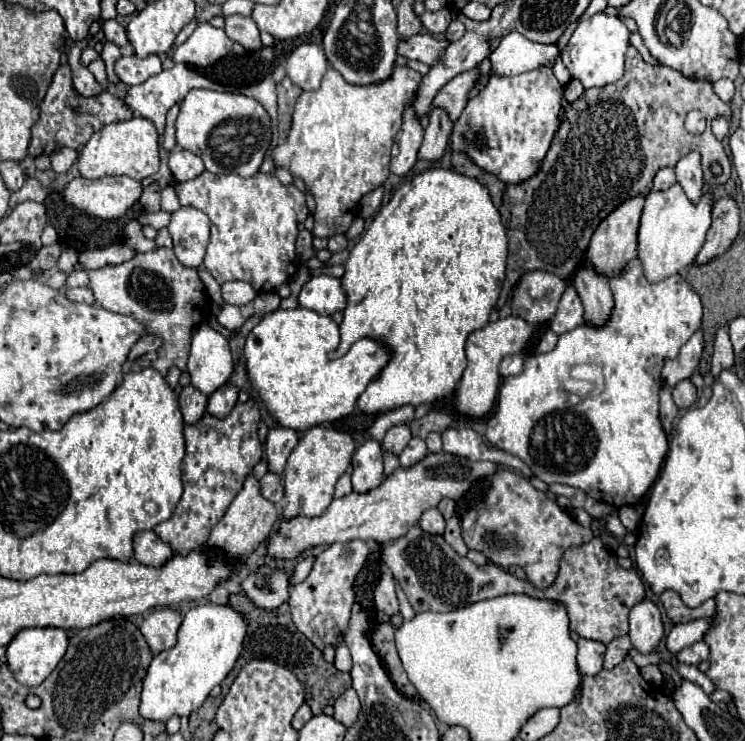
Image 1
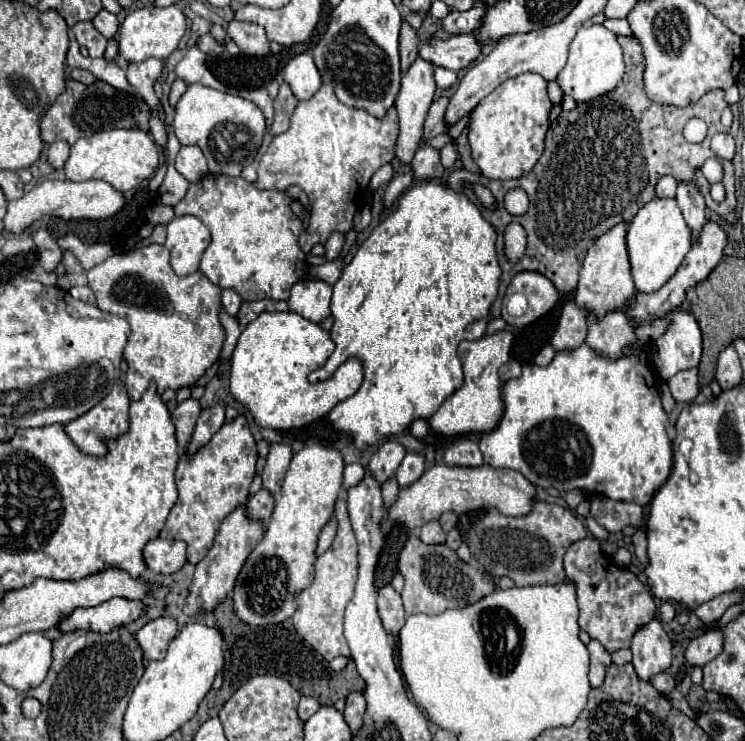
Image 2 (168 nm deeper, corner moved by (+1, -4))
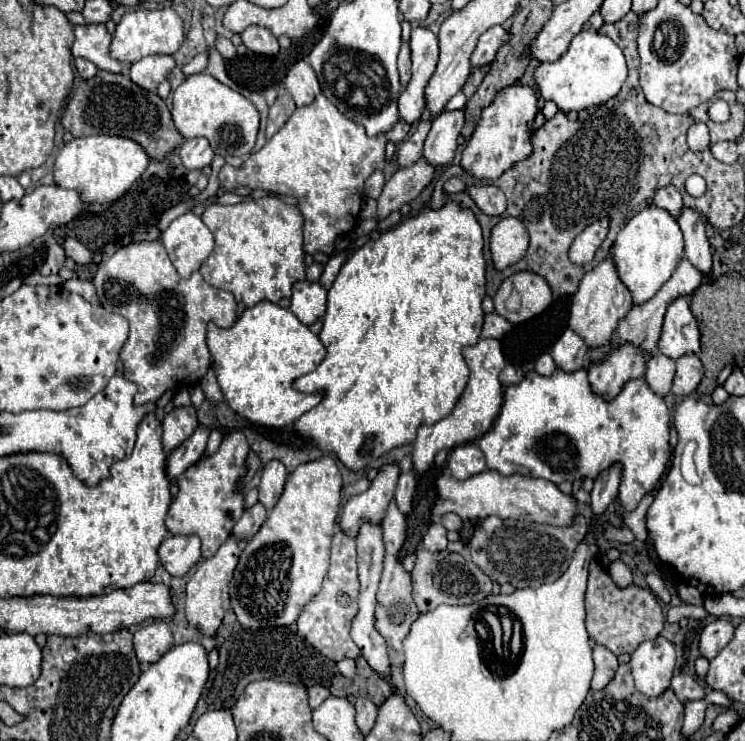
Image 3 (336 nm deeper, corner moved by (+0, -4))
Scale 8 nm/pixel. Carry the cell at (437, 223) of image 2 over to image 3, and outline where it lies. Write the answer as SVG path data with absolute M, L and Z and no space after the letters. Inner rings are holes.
M454 201L444 203L440 209L424 205L414 217L356 249L328 289L328 309L320 331L326 357L312 373L294 381L298 391L316 393L324 389L326 397L294 423L296 431L310 437L324 451L334 451L352 471L364 469L394 447L412 443L418 427L444 419L468 385L470 371L462 357L462 347L480 341L484 297L482 227L472 209Z

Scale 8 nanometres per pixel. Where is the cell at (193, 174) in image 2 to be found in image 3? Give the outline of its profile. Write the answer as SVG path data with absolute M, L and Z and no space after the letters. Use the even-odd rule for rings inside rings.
M202 137L184 141L184 143L178 147L178 155L180 155L182 165L184 165L188 171L194 171L194 169L202 171L202 169L206 169L206 167L212 163L212 159L214 159L214 153L212 153L208 141L202 139Z

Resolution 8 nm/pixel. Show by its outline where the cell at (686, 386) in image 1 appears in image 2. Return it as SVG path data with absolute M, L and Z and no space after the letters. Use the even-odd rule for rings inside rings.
M687 369L687 371L679 371L675 377L671 377L669 389L671 395L677 403L691 403L697 393L699 393L699 383L697 383L697 369Z

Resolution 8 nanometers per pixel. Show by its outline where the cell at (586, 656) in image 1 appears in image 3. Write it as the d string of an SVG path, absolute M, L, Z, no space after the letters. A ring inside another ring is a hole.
M596 645L594 663L596 663L596 671L594 671L594 679L592 679L592 689L604 689L616 673L616 667L618 667L616 655L612 651L608 651L606 647Z

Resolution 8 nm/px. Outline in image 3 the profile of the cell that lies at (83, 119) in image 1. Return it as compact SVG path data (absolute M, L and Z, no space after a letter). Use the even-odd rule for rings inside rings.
M98 71L92 79L86 79L76 87L62 115L62 127L74 137L94 133L130 137L140 143L152 159L164 159L176 145L182 143L182 135L176 131L166 103L156 93L138 87L130 81L130 77L108 71Z

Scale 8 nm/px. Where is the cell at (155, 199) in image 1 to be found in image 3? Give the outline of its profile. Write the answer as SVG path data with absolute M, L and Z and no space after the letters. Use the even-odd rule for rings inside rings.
M152 55L144 57L130 69L130 79L142 89L156 91L158 85L166 79L166 75L174 69L174 59L168 55Z

